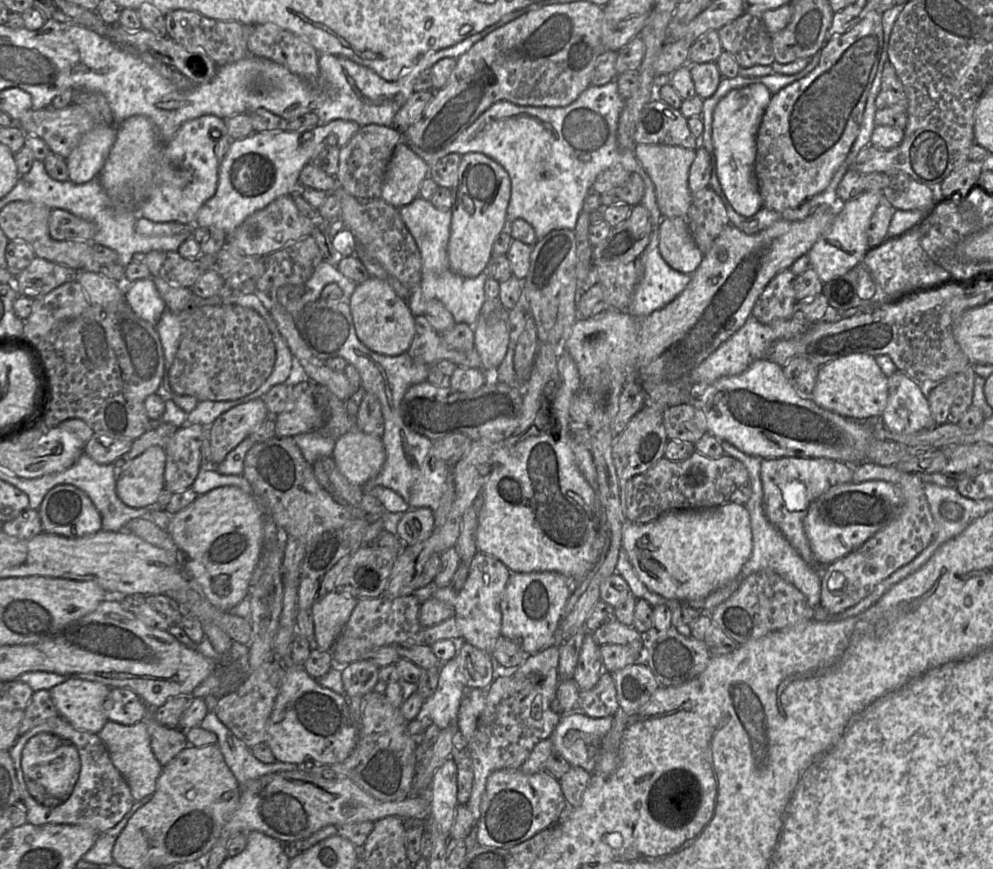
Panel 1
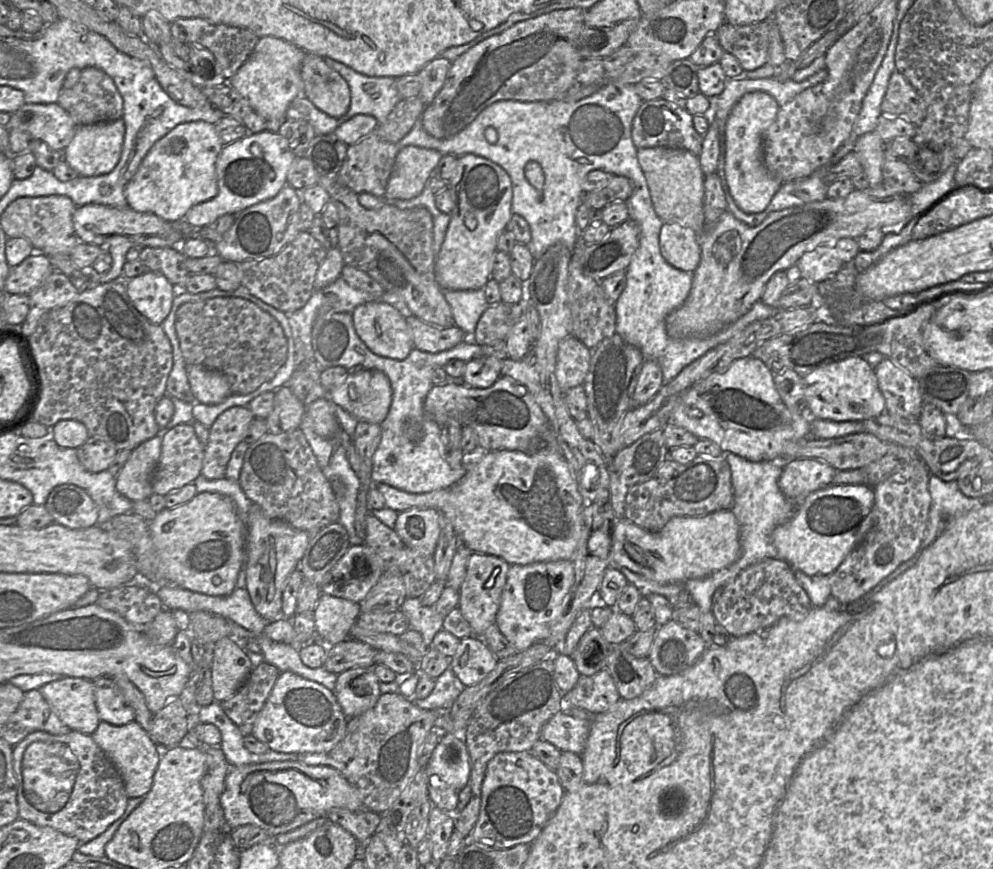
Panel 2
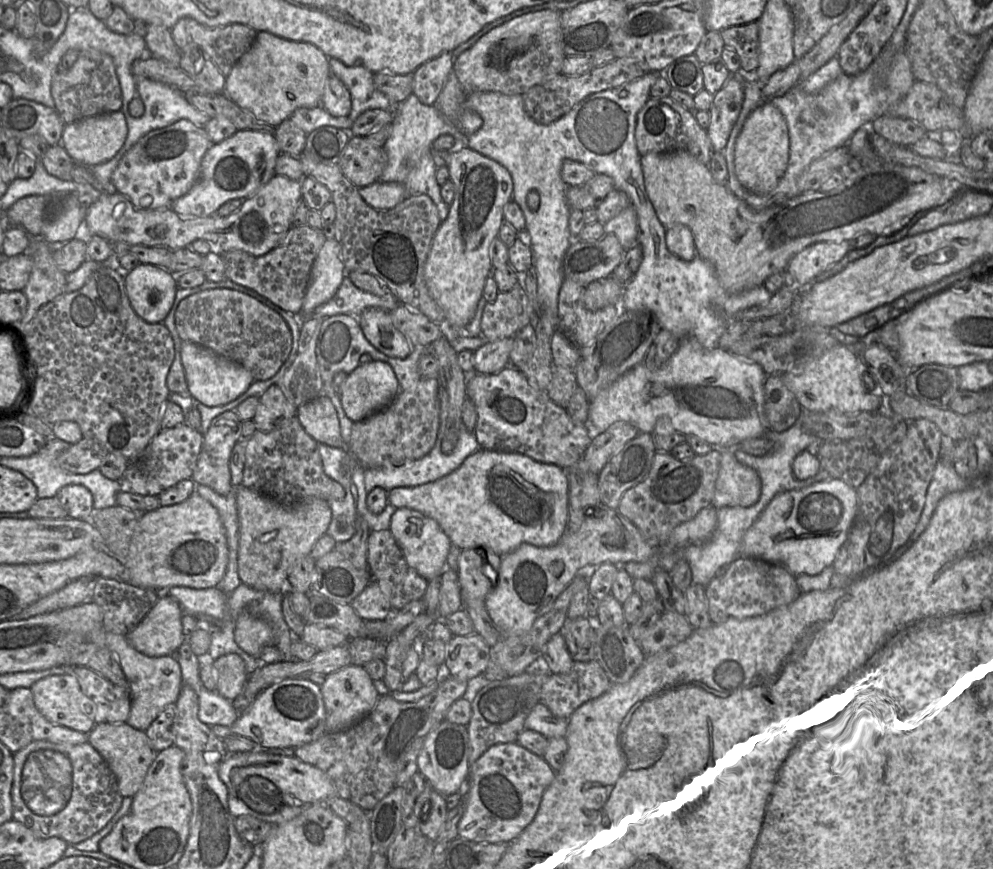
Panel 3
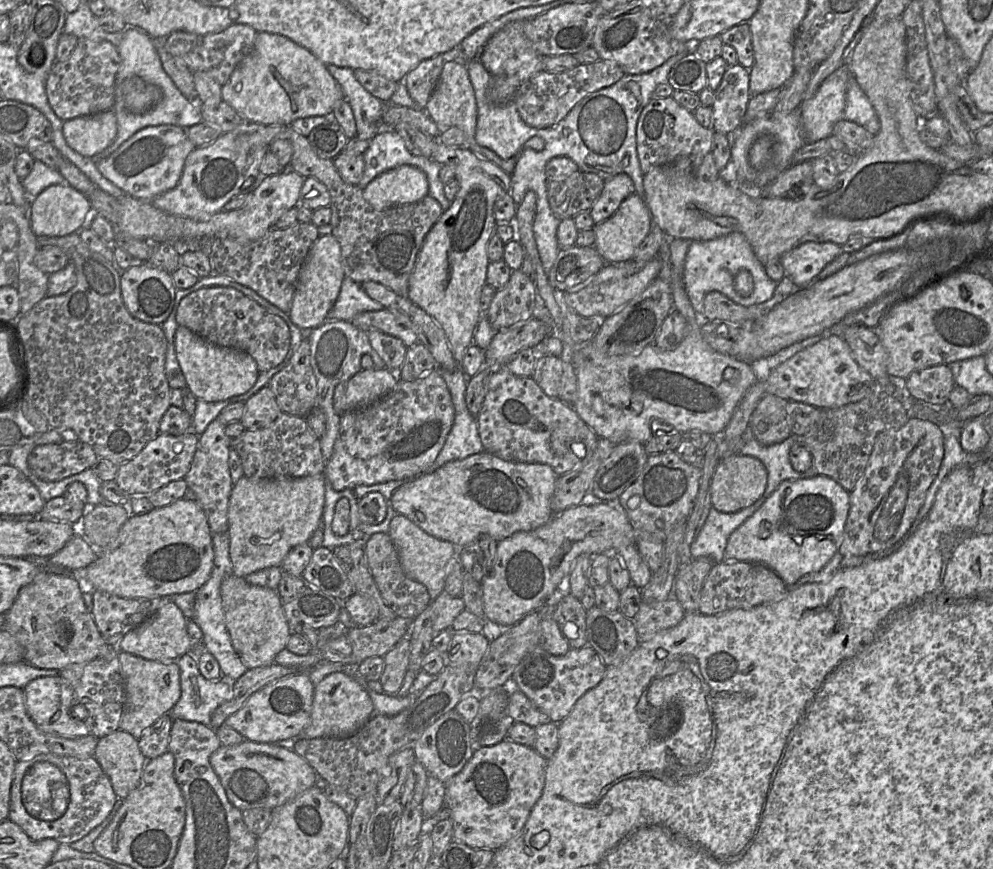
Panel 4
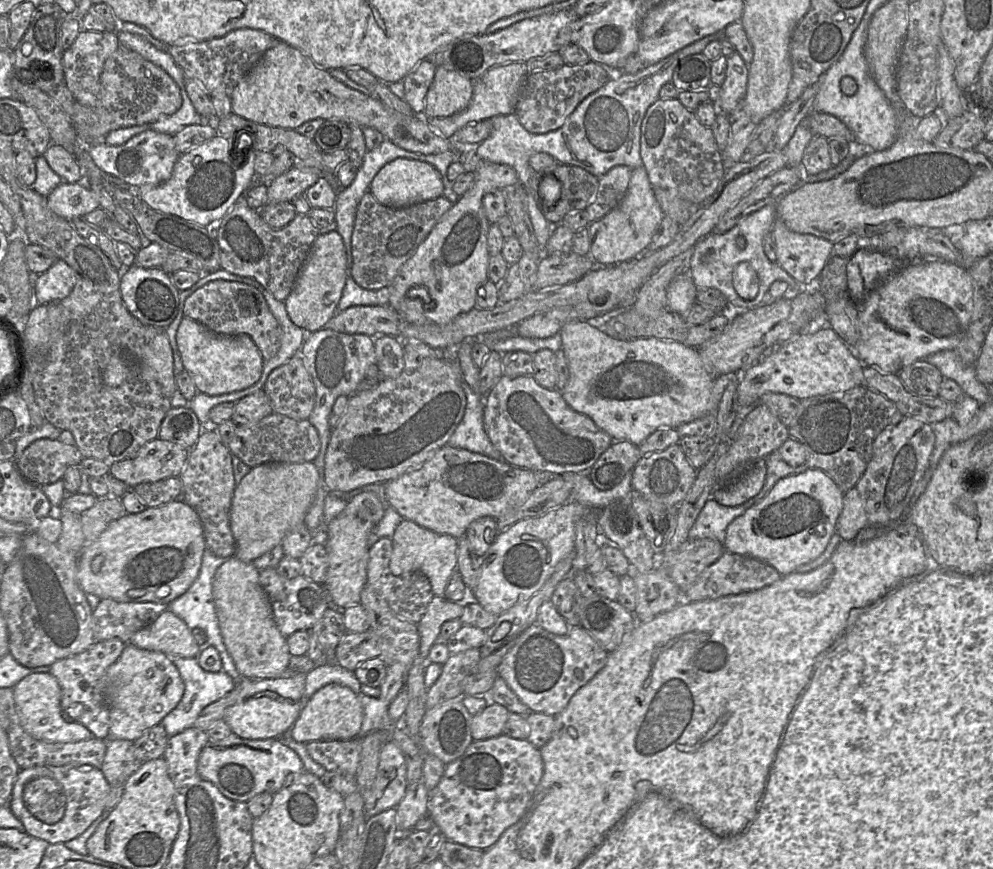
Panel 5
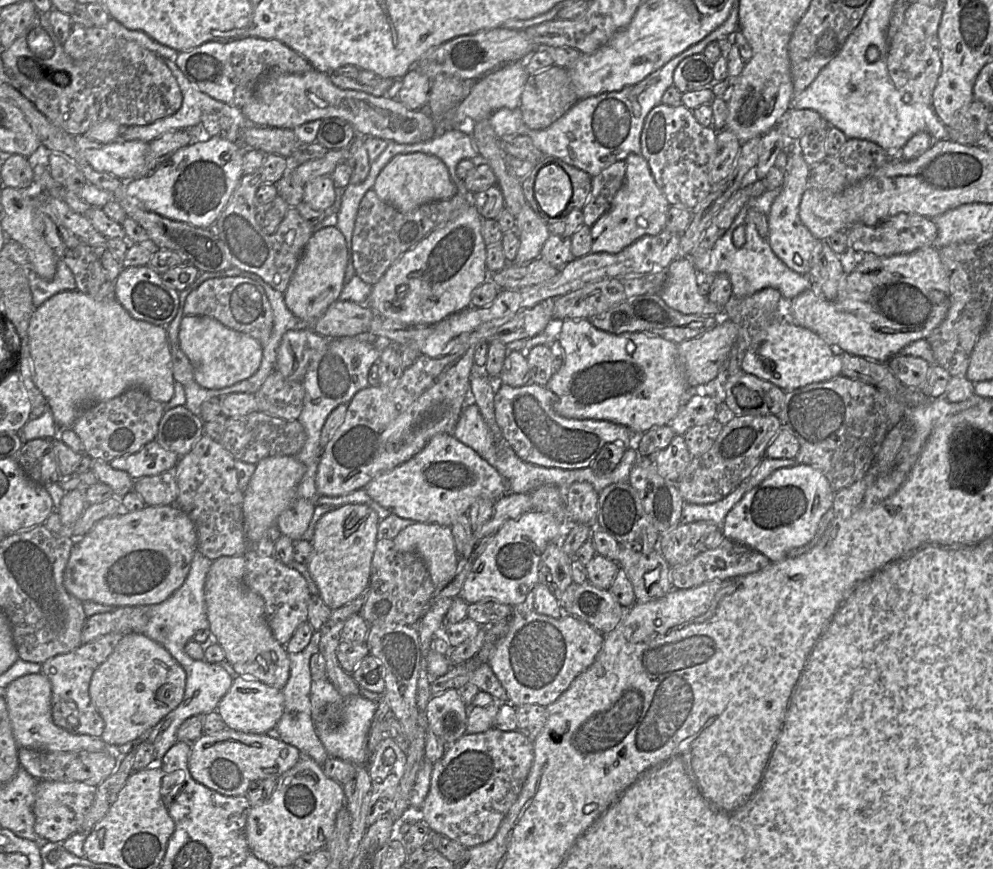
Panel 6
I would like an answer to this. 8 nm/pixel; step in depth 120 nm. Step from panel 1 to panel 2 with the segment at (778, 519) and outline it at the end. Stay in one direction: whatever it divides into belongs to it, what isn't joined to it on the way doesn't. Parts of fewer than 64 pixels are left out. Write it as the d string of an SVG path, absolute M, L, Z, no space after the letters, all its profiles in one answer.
M814 458L789 459L778 480L784 496L792 501L801 501L810 493L832 485L836 469Z

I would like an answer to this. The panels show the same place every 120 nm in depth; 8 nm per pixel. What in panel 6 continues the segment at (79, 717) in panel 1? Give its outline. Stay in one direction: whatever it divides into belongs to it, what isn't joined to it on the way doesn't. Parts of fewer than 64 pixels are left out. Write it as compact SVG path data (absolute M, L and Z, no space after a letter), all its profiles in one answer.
M32 673L13 680L4 690L12 732L19 747L46 752L110 750L101 737L78 734L57 726L52 719L52 686L43 673Z

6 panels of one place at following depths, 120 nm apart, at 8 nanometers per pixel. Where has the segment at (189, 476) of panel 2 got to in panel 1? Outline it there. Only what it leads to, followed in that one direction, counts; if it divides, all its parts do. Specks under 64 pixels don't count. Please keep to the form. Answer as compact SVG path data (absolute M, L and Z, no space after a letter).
M198 423L177 429L165 448L164 488L172 493L191 487L201 466L204 426Z

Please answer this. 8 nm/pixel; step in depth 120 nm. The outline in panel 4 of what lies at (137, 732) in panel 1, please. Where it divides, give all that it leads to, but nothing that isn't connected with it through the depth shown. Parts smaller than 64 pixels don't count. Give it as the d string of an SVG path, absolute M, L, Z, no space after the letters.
M120 729L98 739L94 757L122 800L139 785L148 761L139 748L138 739Z

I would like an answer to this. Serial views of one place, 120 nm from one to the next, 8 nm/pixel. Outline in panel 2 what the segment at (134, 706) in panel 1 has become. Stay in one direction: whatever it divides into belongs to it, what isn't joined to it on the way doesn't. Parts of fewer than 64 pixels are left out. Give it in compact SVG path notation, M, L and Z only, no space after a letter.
M98 677L94 683L95 702L101 721L124 725L135 719L133 708L111 677Z

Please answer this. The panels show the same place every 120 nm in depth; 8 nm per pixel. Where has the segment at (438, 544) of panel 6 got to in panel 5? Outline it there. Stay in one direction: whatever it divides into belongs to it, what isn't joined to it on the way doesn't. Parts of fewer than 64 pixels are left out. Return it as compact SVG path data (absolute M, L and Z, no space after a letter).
M406 519L397 526L391 539L393 542L389 565L391 573L400 576L407 572L421 572L429 579L434 596L443 596L449 579L457 570L458 539L438 534Z

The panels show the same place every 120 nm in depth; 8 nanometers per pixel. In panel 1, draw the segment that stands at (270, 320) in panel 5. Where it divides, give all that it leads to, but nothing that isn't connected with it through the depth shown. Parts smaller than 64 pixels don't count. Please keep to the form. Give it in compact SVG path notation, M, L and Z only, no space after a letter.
M204 305L183 323L180 343L168 370L171 389L179 395L190 395L198 401L236 400L257 390L273 371L276 349L265 320L253 309L239 305Z

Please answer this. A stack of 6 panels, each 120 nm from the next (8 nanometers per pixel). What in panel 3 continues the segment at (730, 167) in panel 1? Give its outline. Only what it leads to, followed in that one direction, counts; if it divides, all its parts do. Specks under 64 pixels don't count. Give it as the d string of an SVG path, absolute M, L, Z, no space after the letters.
M770 101L753 110L736 139L734 168L739 182L750 192L764 195L773 190L789 161L789 134L784 116Z

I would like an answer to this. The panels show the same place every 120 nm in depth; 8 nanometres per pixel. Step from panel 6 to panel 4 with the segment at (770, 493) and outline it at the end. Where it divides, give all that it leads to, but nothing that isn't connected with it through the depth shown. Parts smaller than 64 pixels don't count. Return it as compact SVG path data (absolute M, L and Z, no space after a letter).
M818 474L808 479L785 480L752 516L731 533L724 561L764 564L788 587L796 587L803 582L803 578L821 570L839 550L849 508L849 492L828 476Z

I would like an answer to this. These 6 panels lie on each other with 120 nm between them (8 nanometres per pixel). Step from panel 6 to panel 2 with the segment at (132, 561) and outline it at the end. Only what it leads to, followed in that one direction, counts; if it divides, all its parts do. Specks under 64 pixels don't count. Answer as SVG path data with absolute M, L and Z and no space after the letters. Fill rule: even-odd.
M198 492L184 504L157 512L149 529L168 585L212 596L226 596L236 588L245 556L246 526L230 497ZM214 577L220 578L219 584L213 583Z

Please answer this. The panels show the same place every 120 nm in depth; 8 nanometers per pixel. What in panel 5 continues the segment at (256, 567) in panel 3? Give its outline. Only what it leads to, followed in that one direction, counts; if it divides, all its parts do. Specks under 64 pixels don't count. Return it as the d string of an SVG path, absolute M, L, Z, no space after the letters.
M268 462L251 468L236 485L231 503L230 527L236 543L234 556L252 563L281 544L291 531L304 523L319 479L319 472L312 462Z

